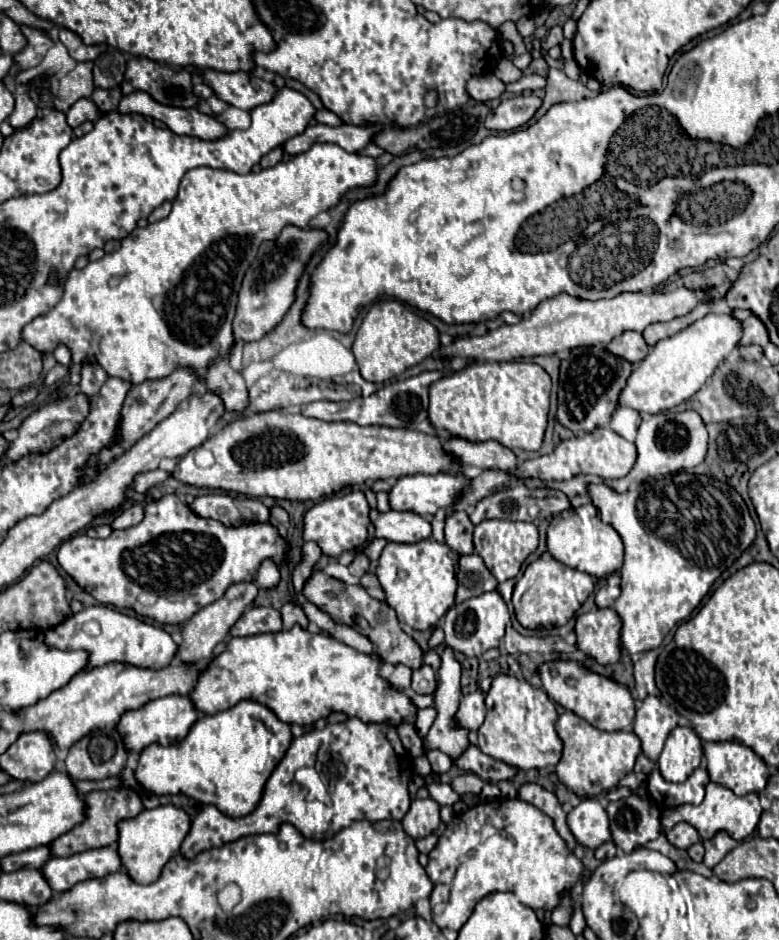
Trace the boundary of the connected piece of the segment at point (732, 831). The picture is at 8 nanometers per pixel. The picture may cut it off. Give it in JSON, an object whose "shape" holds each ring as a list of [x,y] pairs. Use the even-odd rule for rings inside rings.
{"shape":[[[709,782],[705,786],[705,800],[699,806],[693,804],[683,804],[677,806],[675,810],[665,810],[661,814],[662,831],[666,832],[669,828],[673,828],[677,822],[689,822],[697,828],[697,832],[701,834],[703,840],[713,838],[717,832],[727,832],[733,840],[745,840],[747,836],[753,834],[753,830],[757,828],[757,822],[761,818],[761,804],[759,804],[759,796],[757,794],[747,794],[747,796],[735,796],[729,788],[723,788],[719,784]]]}

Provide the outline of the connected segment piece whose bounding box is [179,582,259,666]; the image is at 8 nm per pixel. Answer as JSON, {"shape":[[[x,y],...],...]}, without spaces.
{"shape":[[[255,582],[231,584],[219,600],[207,604],[193,618],[189,618],[187,624],[183,626],[183,642],[181,642],[181,648],[179,648],[179,658],[183,662],[197,664],[197,666],[203,666],[207,660],[211,660],[213,648],[229,634],[231,626],[239,620],[239,616],[245,612],[245,608],[255,600],[257,592],[259,592],[259,588],[257,588]]]}

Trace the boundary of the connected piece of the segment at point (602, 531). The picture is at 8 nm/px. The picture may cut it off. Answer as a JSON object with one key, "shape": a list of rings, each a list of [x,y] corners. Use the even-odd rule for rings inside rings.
{"shape":[[[593,504],[569,508],[557,514],[549,522],[547,530],[547,550],[551,556],[565,566],[587,572],[595,578],[605,578],[623,566],[623,542],[617,530],[611,524],[605,524],[599,516],[599,510]]]}

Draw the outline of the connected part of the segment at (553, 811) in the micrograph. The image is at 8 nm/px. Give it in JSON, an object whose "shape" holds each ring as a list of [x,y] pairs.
{"shape":[[[525,784],[525,786],[519,788],[519,796],[521,796],[525,802],[533,804],[535,808],[539,808],[543,814],[547,814],[547,816],[553,820],[553,826],[555,826],[555,830],[559,832],[559,836],[567,842],[569,850],[575,850],[577,840],[573,838],[573,834],[571,834],[571,830],[569,830],[569,826],[567,826],[567,820],[565,820],[567,814],[563,812],[563,808],[561,808],[561,804],[557,802],[557,798],[555,798],[553,792],[547,792],[547,790],[543,790],[541,786],[537,786],[537,784]]]}

